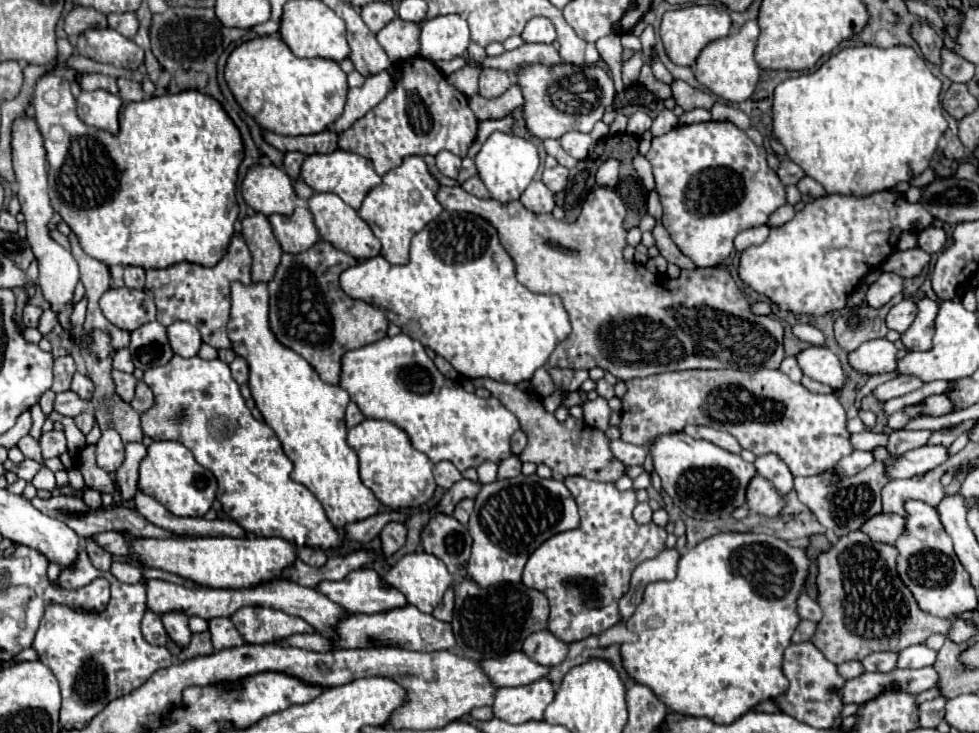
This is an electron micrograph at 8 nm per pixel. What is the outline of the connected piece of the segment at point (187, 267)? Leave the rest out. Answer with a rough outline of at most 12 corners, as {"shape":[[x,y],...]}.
{"shape":[[242,237],[216,267],[148,269],[158,321],[230,349],[230,285],[250,285]]}

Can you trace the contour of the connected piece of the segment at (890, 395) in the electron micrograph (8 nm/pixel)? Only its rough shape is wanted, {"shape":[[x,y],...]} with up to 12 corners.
{"shape":[[898,375],[874,389],[880,401],[902,397],[924,385],[920,377]]}

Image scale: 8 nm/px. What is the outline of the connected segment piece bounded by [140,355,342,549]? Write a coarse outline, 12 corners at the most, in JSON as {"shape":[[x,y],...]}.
{"shape":[[228,363],[144,371],[144,435],[184,443],[258,537],[338,547]]}

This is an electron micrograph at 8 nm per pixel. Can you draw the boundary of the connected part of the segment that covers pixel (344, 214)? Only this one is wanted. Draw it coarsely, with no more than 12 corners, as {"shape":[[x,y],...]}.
{"shape":[[334,193],[308,209],[324,241],[364,261],[380,255],[372,229]]}

